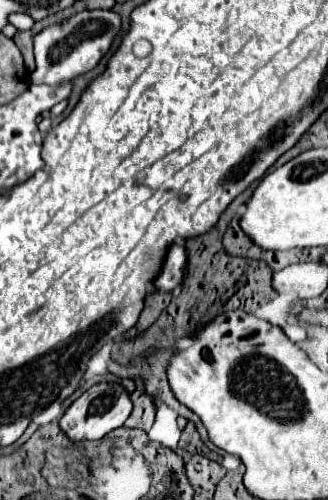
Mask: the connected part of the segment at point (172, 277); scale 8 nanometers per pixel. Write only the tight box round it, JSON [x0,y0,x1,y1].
[155,242,187,292]

